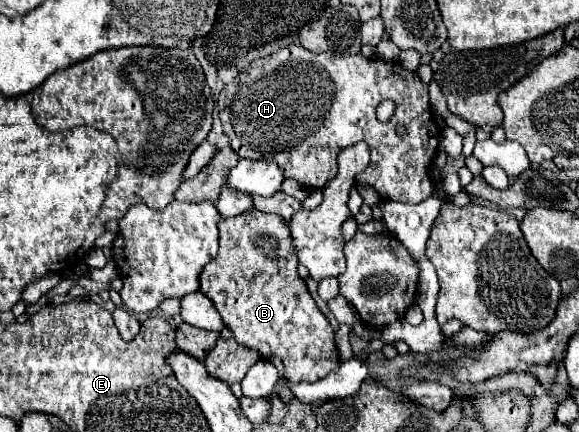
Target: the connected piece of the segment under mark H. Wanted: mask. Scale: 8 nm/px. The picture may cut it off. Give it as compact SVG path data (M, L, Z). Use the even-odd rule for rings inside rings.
M289 45L277 53L253 61L243 69L233 83L219 93L219 117L225 135L231 139L231 147L239 157L267 159L279 165L285 179L295 179L299 185L323 189L337 173L337 153L359 141L365 141L371 151L369 167L355 177L359 185L373 187L381 199L401 203L421 203L433 195L435 185L429 177L429 169L439 145L439 125L429 105L427 85L417 71L409 71L399 63L383 59L367 59L363 55L329 57L325 53L311 53L301 45ZM391 99L395 113L387 123L375 117L381 101ZM397 125L407 129L407 135L397 133Z

